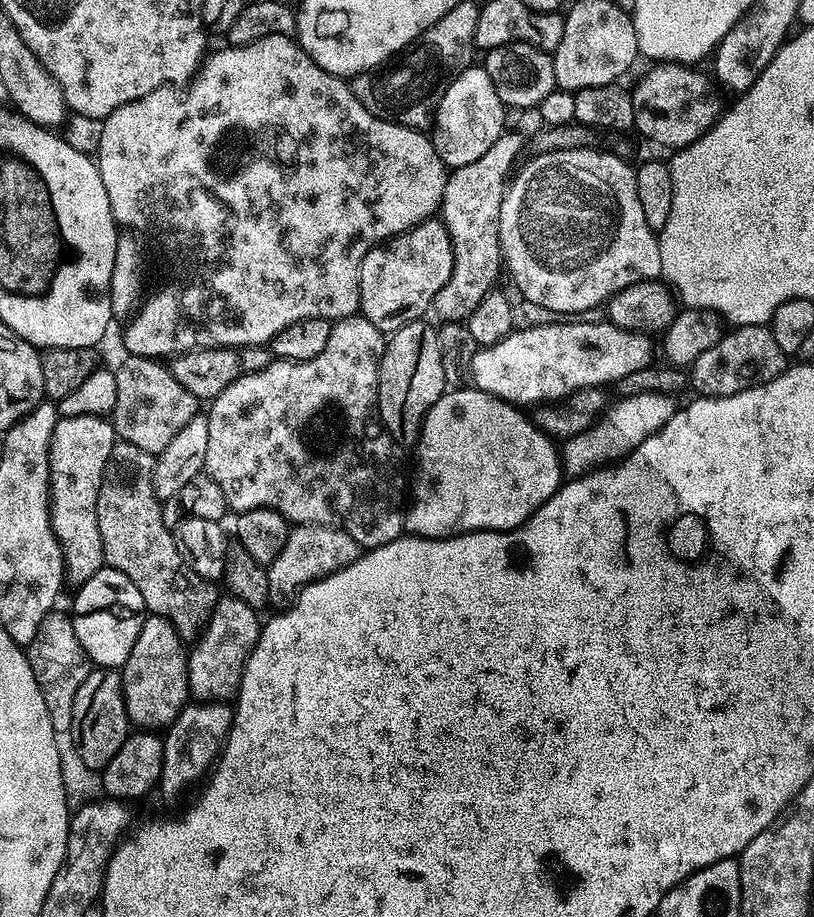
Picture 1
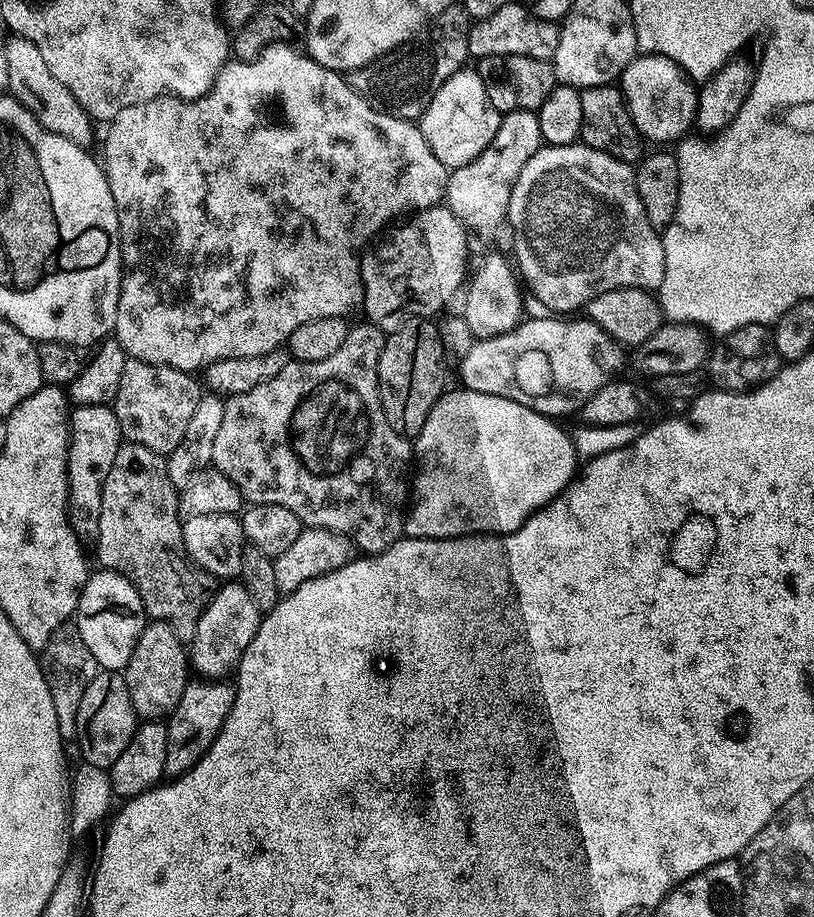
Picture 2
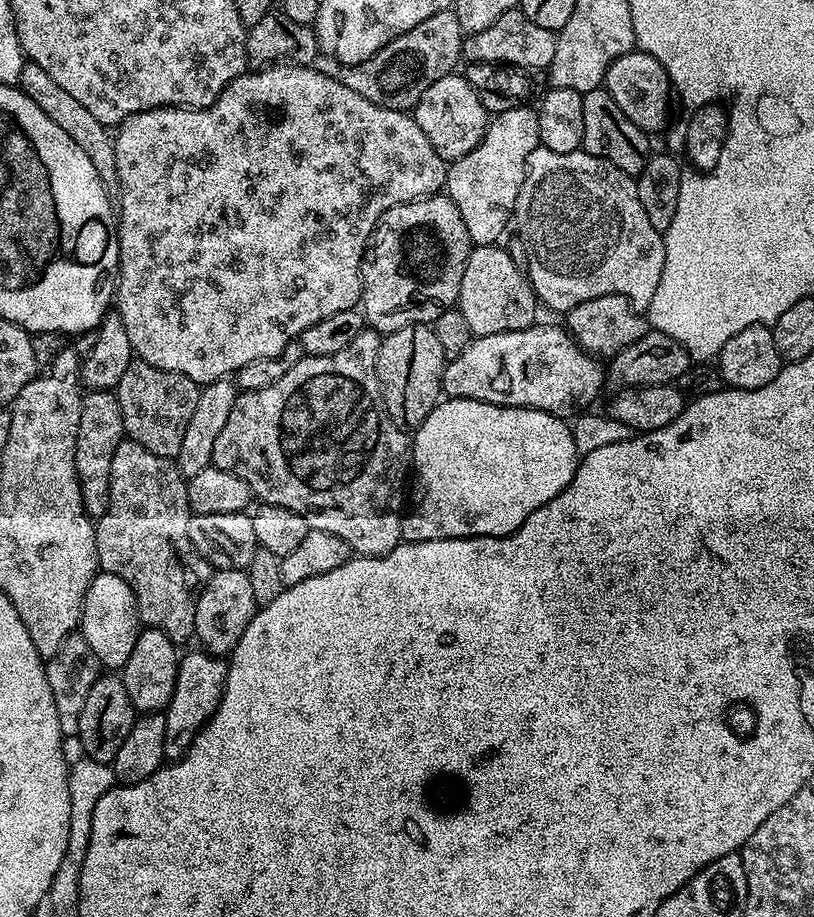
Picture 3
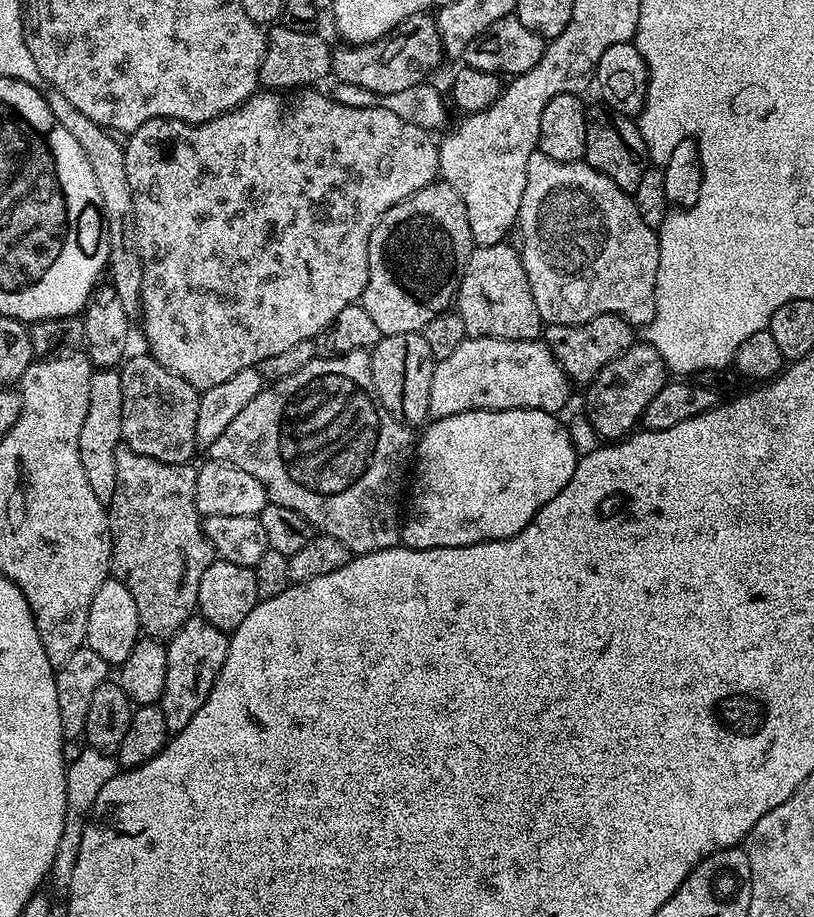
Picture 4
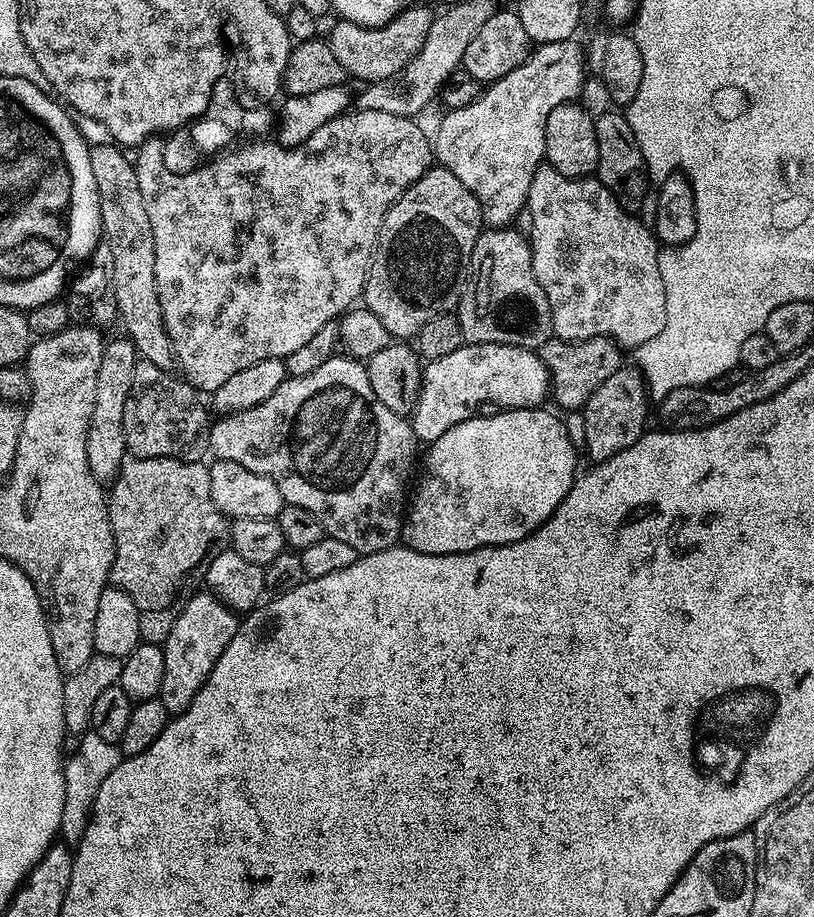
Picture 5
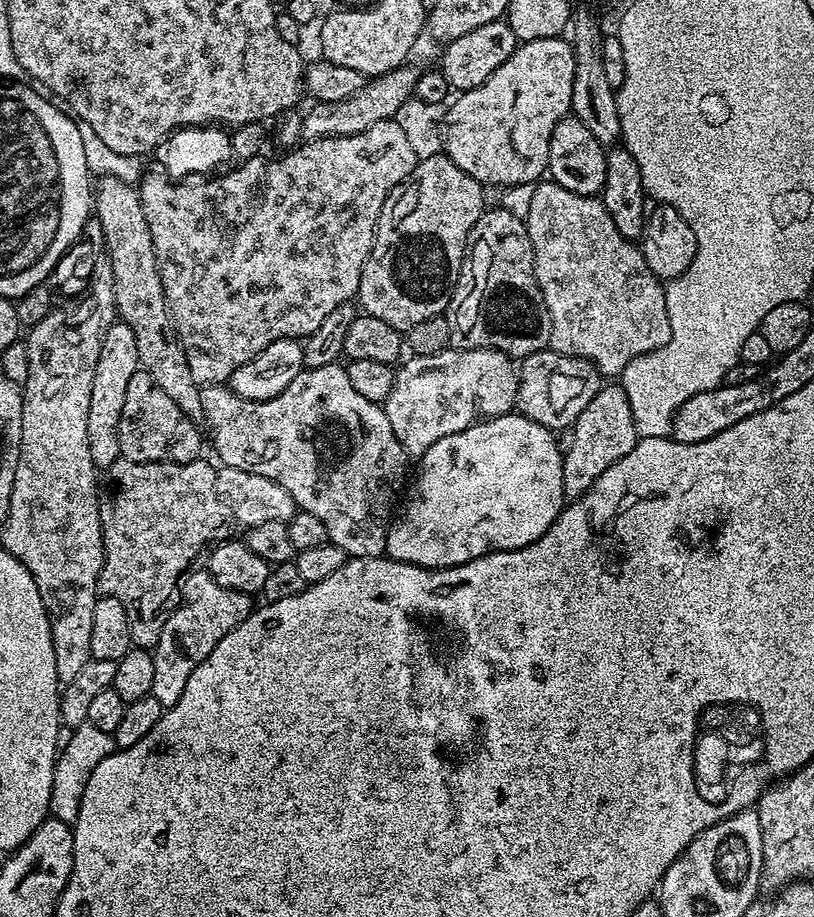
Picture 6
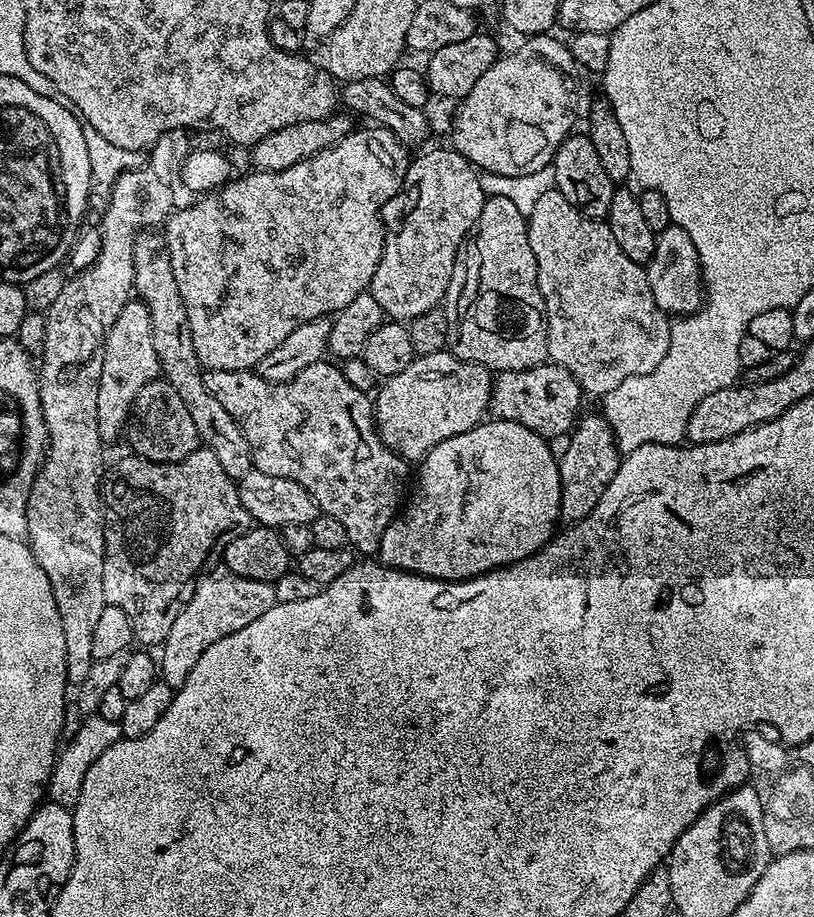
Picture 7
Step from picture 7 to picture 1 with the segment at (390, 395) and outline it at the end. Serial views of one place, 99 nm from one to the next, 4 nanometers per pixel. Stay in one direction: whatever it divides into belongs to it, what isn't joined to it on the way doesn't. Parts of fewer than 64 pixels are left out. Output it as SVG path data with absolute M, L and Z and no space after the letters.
M576 318L573 324L536 324L533 328L517 327L502 342L489 348L480 348L472 363L471 383L482 392L489 392L508 404L540 406L572 395L579 388L612 386L631 374L654 364L652 358L653 338L647 331L619 328L611 322L595 324L592 318Z

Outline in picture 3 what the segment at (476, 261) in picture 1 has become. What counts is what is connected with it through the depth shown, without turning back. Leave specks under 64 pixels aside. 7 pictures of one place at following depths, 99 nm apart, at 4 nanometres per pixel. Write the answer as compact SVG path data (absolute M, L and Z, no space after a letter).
M521 106L493 115L484 137L468 154L451 161L446 168L446 194L458 206L458 214L462 214L462 222L469 226L476 224L504 224L513 219L518 194L522 190L524 175L528 169L530 154L540 144L538 134L538 118L531 107Z

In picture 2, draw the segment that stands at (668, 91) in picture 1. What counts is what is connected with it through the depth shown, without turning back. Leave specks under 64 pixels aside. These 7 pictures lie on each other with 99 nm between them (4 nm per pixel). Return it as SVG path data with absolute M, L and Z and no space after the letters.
M655 54L637 55L626 66L618 84L628 104L630 118L645 141L653 140L656 146L668 146L693 131L698 88L692 77L670 58Z

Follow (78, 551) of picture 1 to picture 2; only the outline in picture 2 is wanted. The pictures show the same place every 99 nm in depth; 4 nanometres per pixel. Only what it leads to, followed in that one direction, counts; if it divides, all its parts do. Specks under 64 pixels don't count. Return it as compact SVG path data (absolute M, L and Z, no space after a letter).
M108 404L100 405L82 405L73 407L70 412L70 435L68 438L68 524L80 538L86 537L87 532L90 534L96 532L96 523L98 522L98 514L102 514L102 490L104 489L104 479L106 474L110 474L110 466L114 466L114 454L118 454L122 443L120 427L118 426L118 418L116 412Z

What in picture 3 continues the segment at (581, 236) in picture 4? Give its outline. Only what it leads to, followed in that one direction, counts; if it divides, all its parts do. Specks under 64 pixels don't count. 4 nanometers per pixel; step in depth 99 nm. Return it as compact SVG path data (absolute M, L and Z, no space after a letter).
M537 146L528 159L528 169L524 175L522 190L518 194L514 213L515 224L517 230L520 231L520 240L524 243L524 256L528 259L528 264L526 263L528 281L532 283L532 291L536 293L536 299L543 307L545 304L546 307L553 308L560 314L567 314L579 303L589 302L590 299L598 298L600 295L624 295L637 310L646 310L650 306L650 298L654 298L654 290L658 290L658 278L662 278L662 266L666 262L664 237L658 230L654 230L649 216L646 215L638 200L638 186L635 179L622 170L618 170L618 166L583 150L558 154L549 148Z

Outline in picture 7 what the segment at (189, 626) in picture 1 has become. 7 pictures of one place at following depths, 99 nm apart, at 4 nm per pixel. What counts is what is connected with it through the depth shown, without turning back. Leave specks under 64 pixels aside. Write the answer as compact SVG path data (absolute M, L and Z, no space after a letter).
M203 446L176 464L155 464L152 460L142 460L135 454L128 454L125 460L118 461L111 468L112 465L102 476L104 602L117 604L126 610L132 638L137 645L160 646L170 634L173 613L166 610L171 606L172 599L183 590L188 579L191 581L205 567L203 564L207 562L212 547L221 543L220 536L247 532L253 523L252 515L246 506L240 504L237 481L230 479L218 463L218 457Z

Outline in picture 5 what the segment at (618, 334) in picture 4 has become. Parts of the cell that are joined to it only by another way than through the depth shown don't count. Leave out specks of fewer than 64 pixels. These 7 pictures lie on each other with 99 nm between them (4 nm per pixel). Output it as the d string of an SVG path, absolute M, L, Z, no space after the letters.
M553 336L538 350L540 360L548 370L550 394L563 410L581 409L594 392L611 374L622 366L622 350L607 336L567 341Z

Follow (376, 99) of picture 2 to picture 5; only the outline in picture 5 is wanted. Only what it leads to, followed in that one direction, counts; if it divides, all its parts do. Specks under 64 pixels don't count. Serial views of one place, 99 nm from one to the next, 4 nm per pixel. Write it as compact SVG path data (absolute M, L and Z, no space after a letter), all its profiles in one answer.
M417 2L413 8L402 10L393 20L377 28L358 26L349 20L337 19L332 33L326 36L326 42L349 77L357 76L360 82L390 80L415 58L426 42L433 15L433 9L423 8L423 3Z

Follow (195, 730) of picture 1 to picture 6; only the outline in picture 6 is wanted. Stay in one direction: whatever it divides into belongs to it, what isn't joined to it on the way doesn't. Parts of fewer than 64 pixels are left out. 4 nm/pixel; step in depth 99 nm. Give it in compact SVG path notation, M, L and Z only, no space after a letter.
M192 570L183 577L184 605L168 612L162 626L162 634L154 649L154 686L152 696L162 702L165 710L172 708L178 698L182 698L182 690L186 690L186 682L190 682L190 674L208 657L210 650L230 634L254 610L253 597L246 592L230 590L222 586L206 570Z

